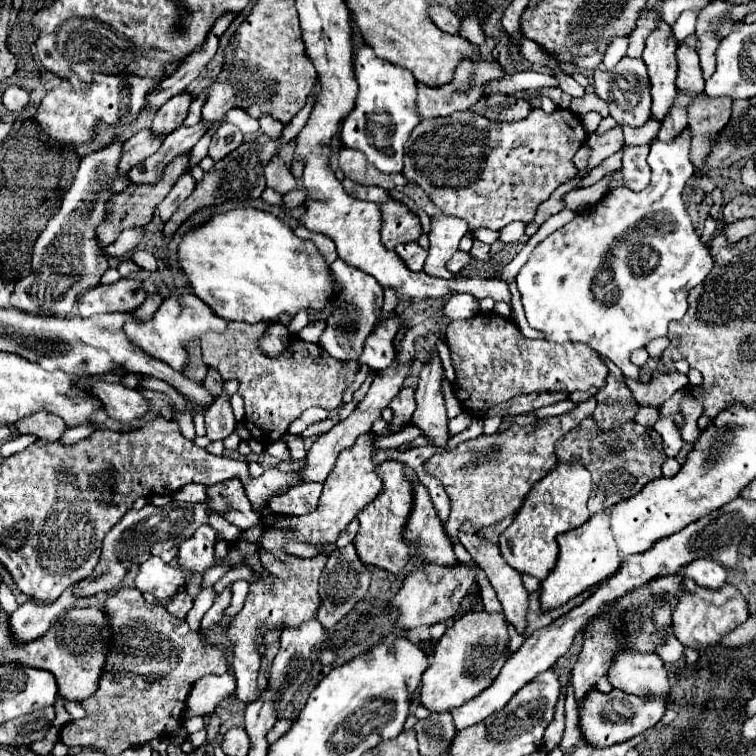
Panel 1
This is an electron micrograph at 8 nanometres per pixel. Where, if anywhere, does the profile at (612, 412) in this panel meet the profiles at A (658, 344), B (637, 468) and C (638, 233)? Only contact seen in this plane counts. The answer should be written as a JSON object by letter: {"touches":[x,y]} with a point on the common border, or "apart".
{"A":"apart","B":{"touches":[608,430]},"C":{"touches":[620,371]}}

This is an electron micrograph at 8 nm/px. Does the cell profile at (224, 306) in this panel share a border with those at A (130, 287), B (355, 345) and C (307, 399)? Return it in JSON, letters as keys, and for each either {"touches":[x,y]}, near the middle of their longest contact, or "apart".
{"A":"apart","B":{"touches":[333,282]},"C":{"touches":[279,317]}}

